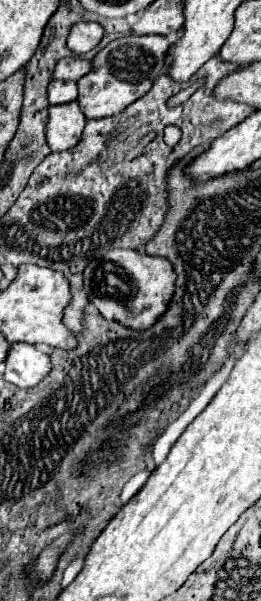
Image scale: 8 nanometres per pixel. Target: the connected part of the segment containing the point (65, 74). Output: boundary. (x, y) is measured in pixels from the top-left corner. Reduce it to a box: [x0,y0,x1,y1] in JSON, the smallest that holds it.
[52,56,90,80]

